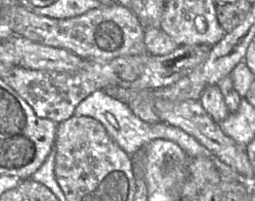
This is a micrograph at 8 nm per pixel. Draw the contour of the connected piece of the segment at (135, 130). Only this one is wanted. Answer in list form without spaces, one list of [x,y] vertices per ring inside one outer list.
[[[96,90],[82,100],[75,108],[75,115],[91,117],[100,122],[112,140],[127,154],[132,155],[155,139],[167,139],[178,144],[190,157],[214,157],[212,153],[185,131],[165,122],[146,123],[137,117],[125,103]]]

